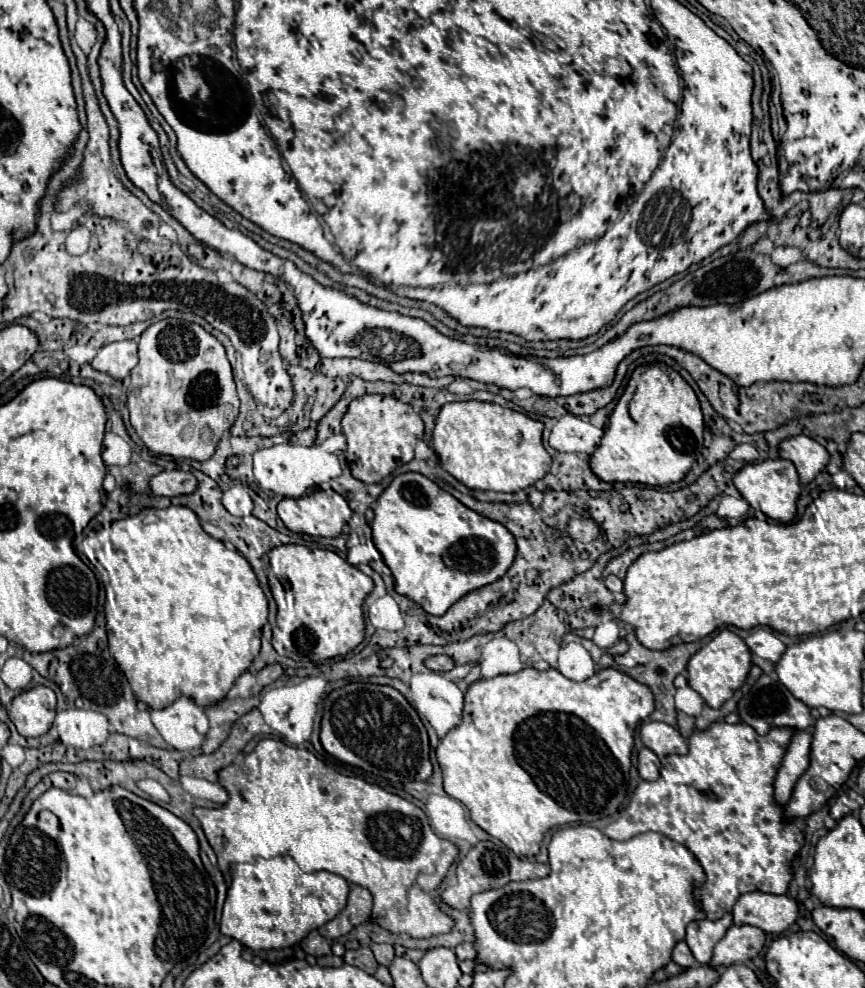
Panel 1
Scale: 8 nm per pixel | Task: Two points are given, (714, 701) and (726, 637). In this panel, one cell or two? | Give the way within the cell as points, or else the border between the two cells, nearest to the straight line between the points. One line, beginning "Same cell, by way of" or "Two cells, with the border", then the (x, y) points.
Same cell, by way of (714, 694), (723, 691), (724, 676), (718, 669), (734, 650)

